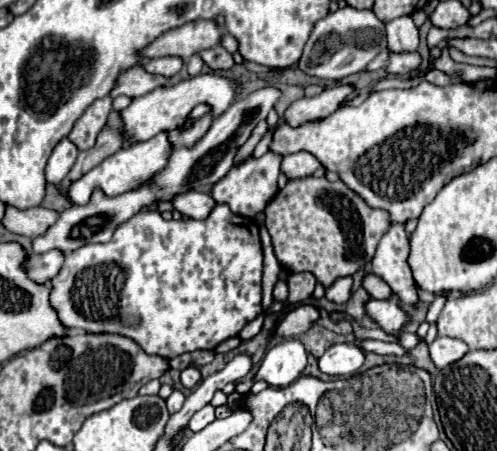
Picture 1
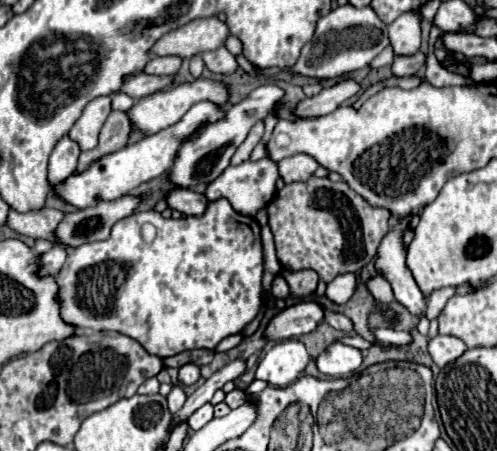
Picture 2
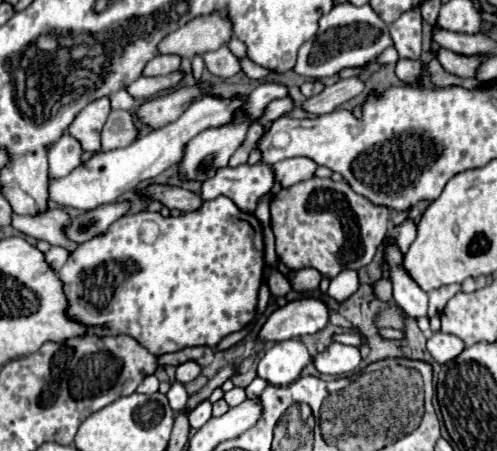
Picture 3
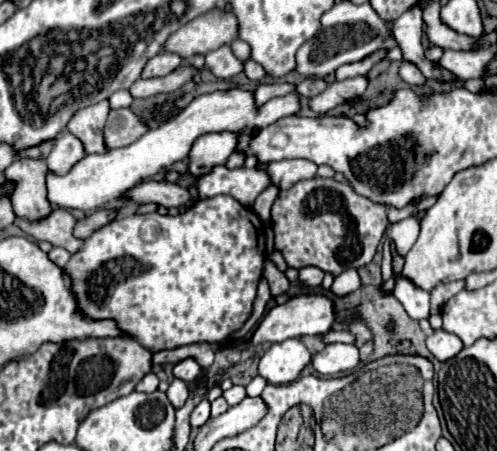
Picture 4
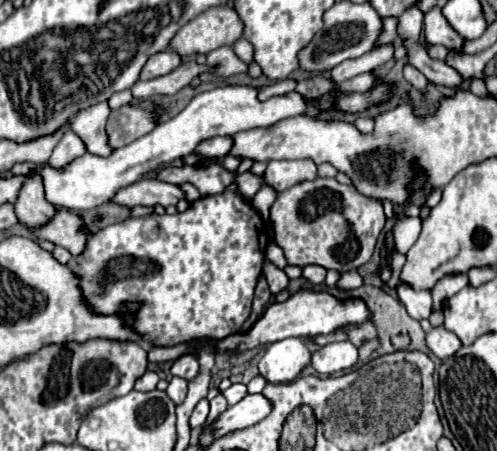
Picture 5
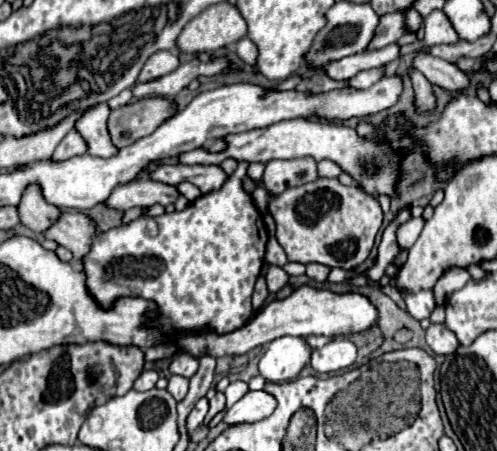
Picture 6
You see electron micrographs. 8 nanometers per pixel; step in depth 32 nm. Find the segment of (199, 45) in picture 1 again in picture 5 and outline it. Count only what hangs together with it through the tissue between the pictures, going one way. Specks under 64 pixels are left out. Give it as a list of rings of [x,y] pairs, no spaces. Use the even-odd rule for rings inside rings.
[[[210,8],[176,32],[170,40],[170,50],[180,56],[208,54],[224,44],[234,44],[240,38],[240,32],[242,24],[234,8]]]

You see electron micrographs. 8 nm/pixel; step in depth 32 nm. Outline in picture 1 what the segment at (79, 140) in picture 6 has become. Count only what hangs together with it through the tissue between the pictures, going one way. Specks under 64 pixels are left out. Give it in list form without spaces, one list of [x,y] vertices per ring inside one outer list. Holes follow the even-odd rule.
[[[60,140],[60,144],[56,144],[56,148],[52,150],[48,164],[46,164],[46,182],[48,184],[60,184],[60,180],[70,172],[72,164],[76,162],[78,156],[78,148],[68,140]]]

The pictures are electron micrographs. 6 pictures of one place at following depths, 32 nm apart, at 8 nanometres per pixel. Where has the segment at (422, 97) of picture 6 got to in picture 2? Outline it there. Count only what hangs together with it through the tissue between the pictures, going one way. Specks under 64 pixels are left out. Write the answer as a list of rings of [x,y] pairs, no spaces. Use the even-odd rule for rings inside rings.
[[[414,54],[414,56],[394,56],[394,62],[390,66],[394,76],[412,76],[414,72],[420,70],[420,66],[424,66],[424,56],[422,54]]]

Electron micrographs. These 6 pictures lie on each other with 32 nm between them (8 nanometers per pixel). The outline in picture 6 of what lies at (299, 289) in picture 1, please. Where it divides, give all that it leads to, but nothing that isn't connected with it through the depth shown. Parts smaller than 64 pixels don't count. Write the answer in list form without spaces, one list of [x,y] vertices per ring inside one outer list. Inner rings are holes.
[[[308,264],[306,266],[306,276],[316,282],[324,282],[328,272],[330,272],[330,268],[324,268],[324,264]]]

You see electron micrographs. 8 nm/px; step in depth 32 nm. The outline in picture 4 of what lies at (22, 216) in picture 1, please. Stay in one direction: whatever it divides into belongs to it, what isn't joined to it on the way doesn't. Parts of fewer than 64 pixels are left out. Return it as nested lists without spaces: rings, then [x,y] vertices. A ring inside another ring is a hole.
[[[56,208],[48,216],[38,218],[38,220],[26,220],[26,218],[16,216],[14,224],[20,230],[24,230],[28,236],[36,240],[46,240],[52,246],[62,246],[70,254],[80,250],[82,240],[72,240],[72,224],[76,224],[76,218],[68,210]]]

